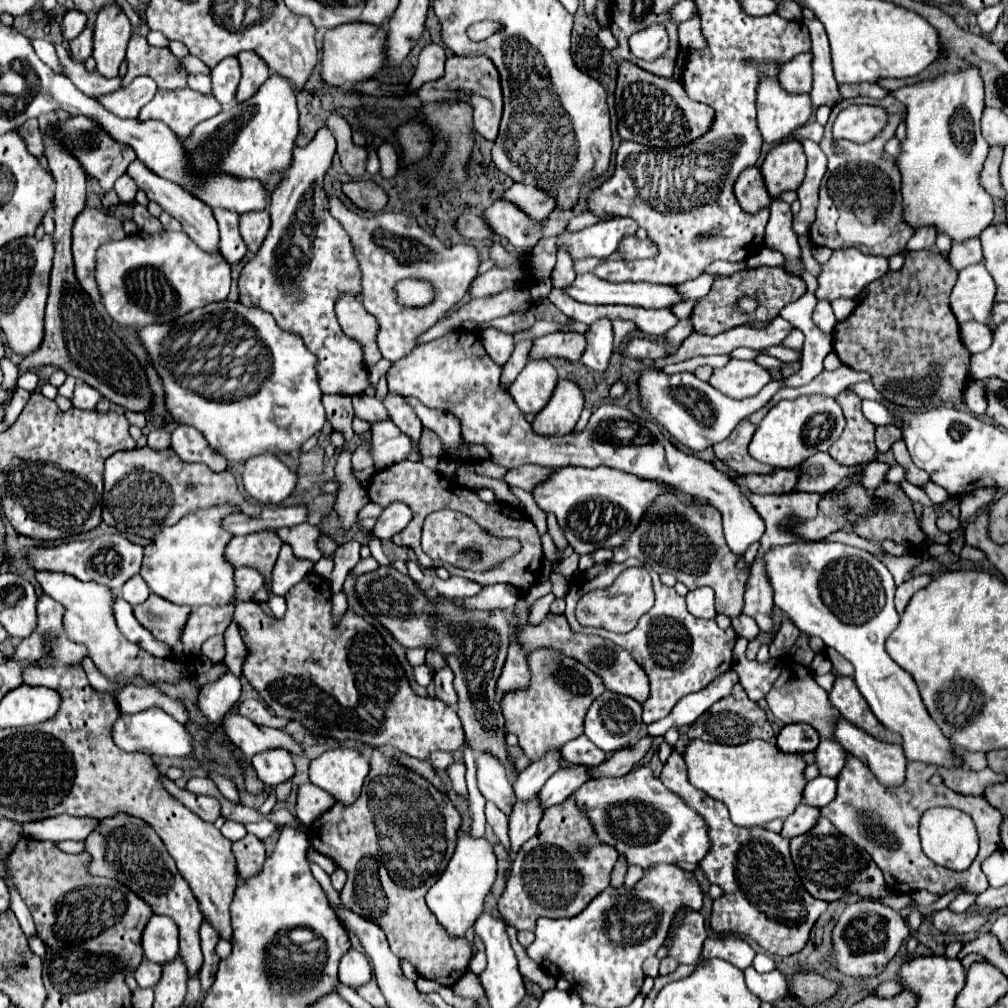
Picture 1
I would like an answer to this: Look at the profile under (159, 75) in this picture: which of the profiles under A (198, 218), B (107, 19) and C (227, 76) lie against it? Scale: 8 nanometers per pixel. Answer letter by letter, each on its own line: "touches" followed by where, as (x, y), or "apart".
A: apart
B: touches (126, 46)
C: apart

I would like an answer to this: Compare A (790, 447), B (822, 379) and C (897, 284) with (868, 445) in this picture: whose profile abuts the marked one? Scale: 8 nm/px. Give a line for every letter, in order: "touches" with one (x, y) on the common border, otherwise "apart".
A: touches (844, 421)
B: touches (841, 391)
C: apart

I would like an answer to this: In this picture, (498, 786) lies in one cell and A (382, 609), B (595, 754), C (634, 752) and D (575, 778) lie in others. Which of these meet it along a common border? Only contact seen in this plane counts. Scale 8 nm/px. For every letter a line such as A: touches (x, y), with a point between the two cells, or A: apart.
A: touches (495, 757)
B: apart
C: apart
D: apart

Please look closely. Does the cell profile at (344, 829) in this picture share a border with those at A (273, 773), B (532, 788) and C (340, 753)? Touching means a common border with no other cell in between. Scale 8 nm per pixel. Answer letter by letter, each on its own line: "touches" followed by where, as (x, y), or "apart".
A: apart
B: apart
C: touches (361, 788)

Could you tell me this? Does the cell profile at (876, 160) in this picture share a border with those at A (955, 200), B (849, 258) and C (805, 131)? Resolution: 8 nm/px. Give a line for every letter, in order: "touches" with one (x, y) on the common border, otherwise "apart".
A: touches (902, 198)
B: touches (881, 255)
C: touches (823, 134)

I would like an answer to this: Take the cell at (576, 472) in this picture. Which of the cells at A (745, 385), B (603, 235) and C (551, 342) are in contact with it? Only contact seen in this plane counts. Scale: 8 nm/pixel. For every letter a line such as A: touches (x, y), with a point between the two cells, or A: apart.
A: apart
B: apart
C: apart

